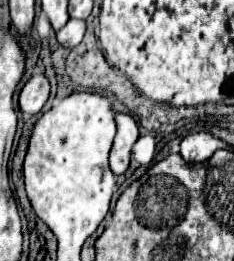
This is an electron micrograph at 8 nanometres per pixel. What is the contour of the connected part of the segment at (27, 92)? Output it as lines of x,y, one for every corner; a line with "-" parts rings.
40,73
32,75
32,77
26,81
26,85
22,87
20,95
18,95
20,111
22,111
26,117
36,115
36,113
44,107
48,95
50,95
50,83
48,83
48,79
46,79
44,75
40,75

